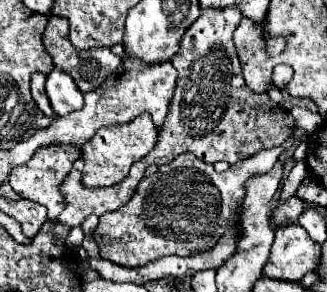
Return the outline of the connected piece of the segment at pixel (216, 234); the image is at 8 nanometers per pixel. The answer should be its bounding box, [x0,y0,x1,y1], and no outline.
[93,147,285,267]

